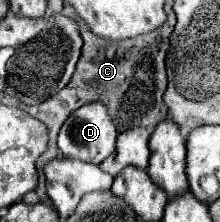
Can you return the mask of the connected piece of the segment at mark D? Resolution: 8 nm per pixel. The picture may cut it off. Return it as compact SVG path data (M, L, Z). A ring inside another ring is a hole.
M94 101L94 103L82 105L64 121L64 125L58 133L58 147L60 147L64 157L76 157L80 161L90 161L90 163L98 165L114 151L116 137L118 137L116 125L112 123L104 103Z

